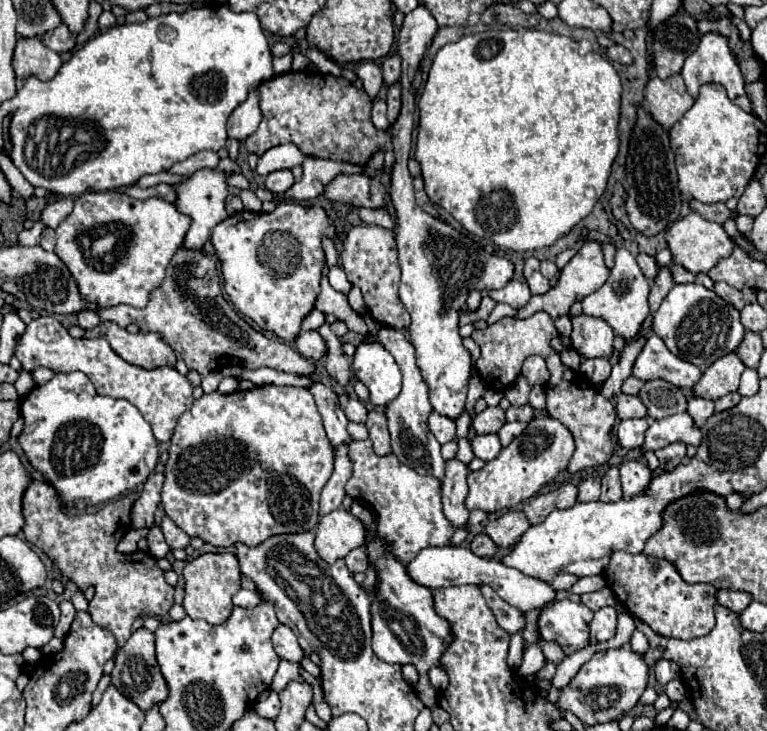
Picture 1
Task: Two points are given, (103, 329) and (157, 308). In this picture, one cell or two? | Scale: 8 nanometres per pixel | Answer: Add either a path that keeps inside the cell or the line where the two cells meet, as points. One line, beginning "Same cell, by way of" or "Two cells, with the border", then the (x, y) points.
Two cells, with the border (102, 321), (116, 322), (119, 326), (126, 328)

